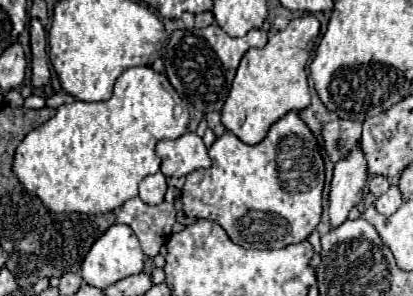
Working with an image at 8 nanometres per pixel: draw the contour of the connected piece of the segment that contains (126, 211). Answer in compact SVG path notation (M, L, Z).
M133 197L117 211L117 223L129 225L141 241L143 253L147 257L155 257L171 235L171 227L175 223L175 207L167 201L159 205L147 205L139 197Z

